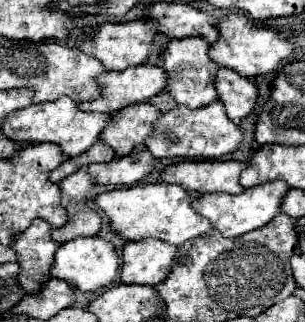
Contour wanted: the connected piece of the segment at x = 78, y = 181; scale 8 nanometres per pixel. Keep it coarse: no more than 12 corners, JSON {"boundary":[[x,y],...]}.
{"boundary":[[84,167],[60,181],[68,225],[54,241],[100,233],[102,217],[90,207],[94,177]]}

